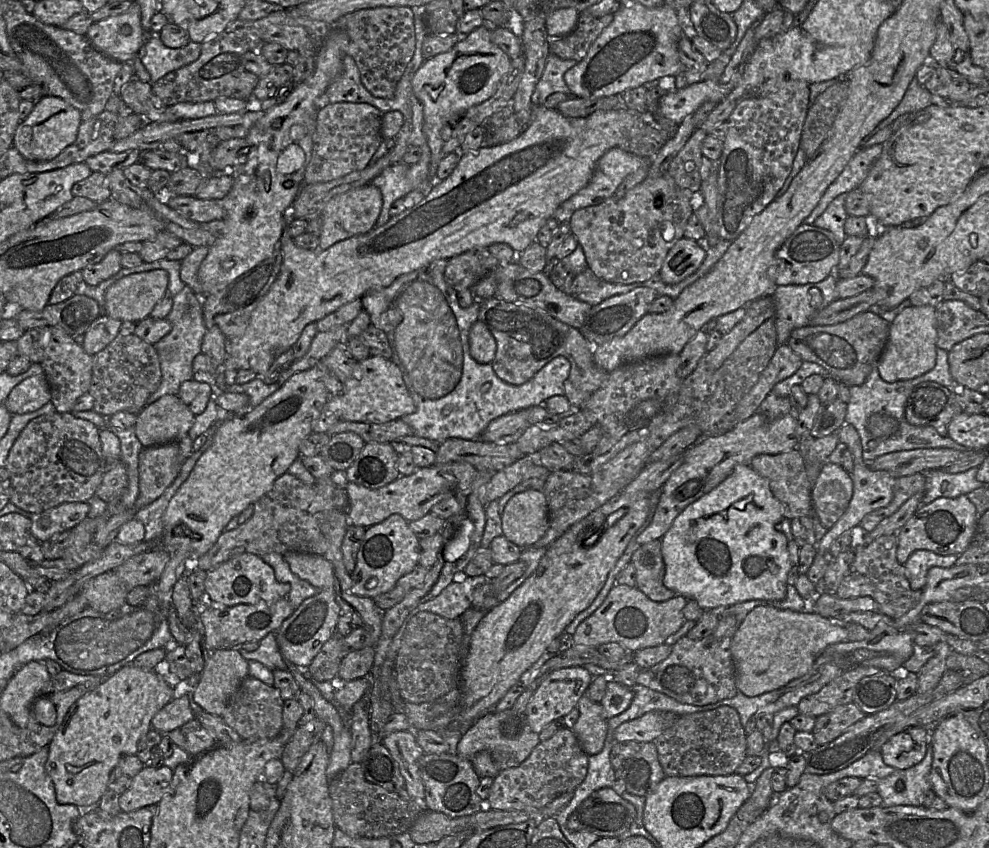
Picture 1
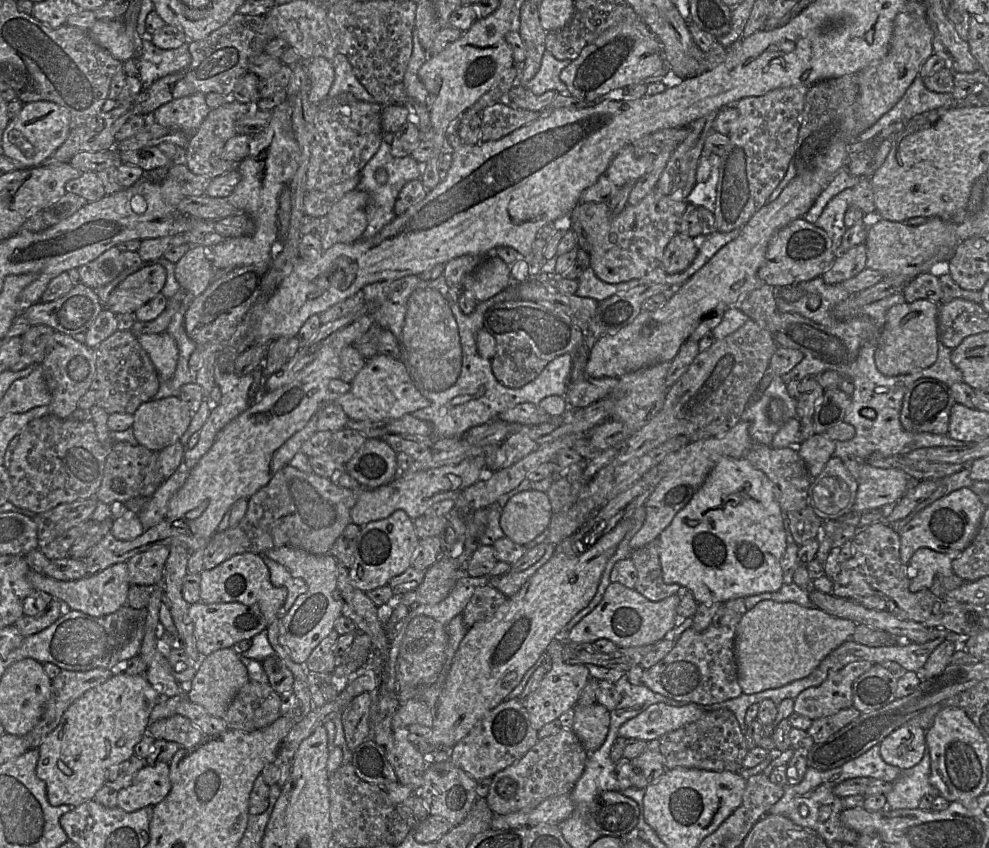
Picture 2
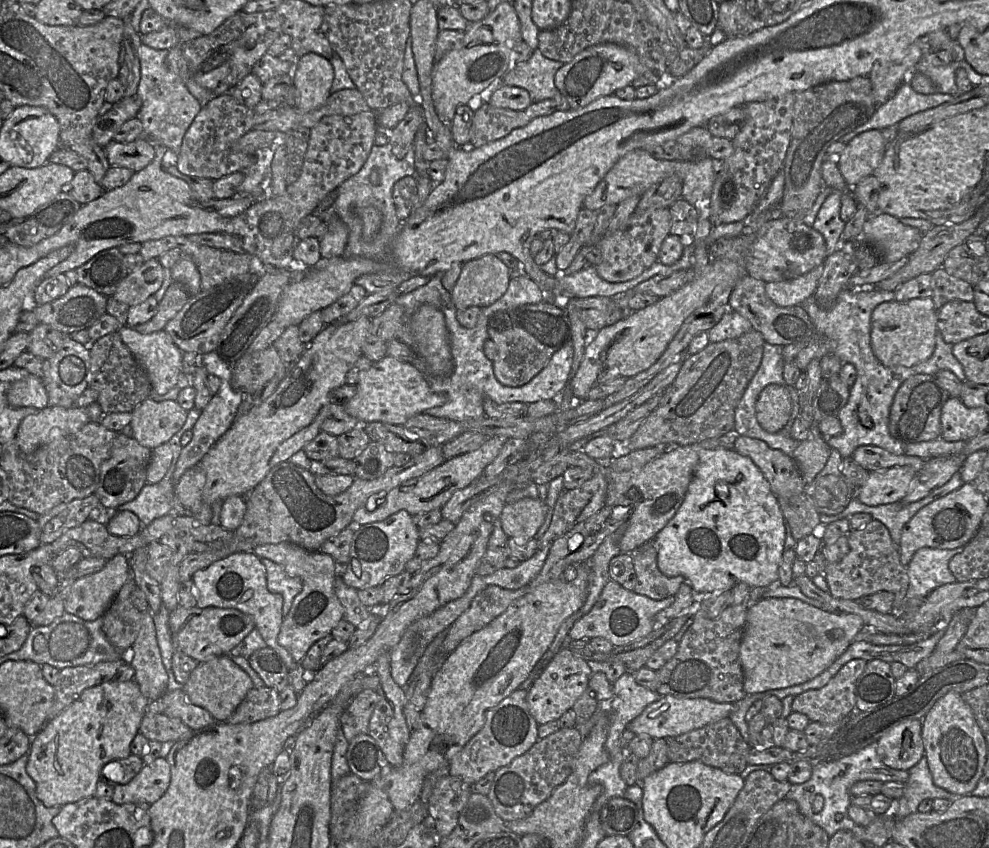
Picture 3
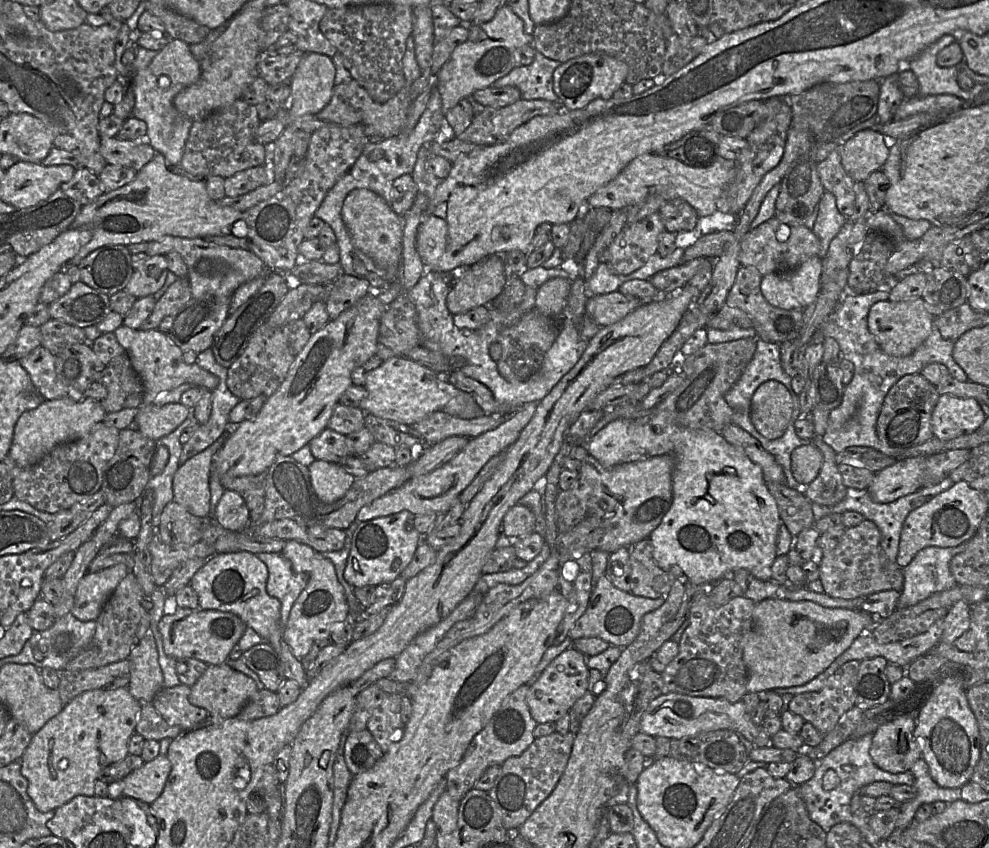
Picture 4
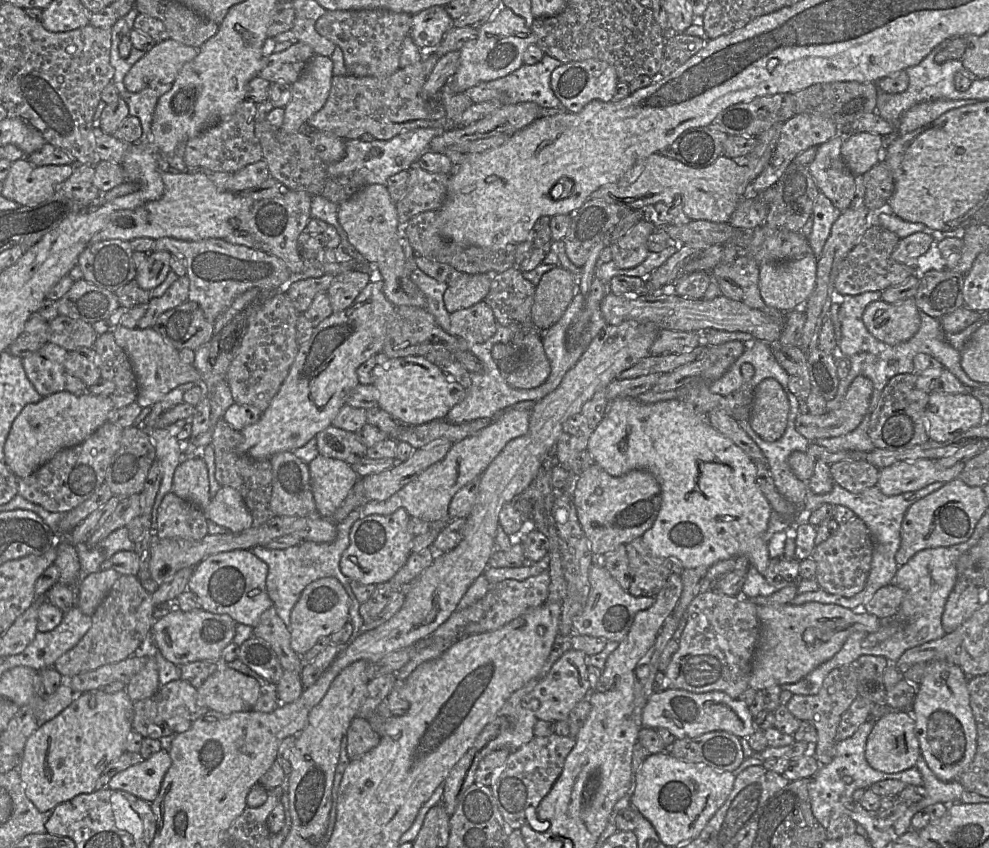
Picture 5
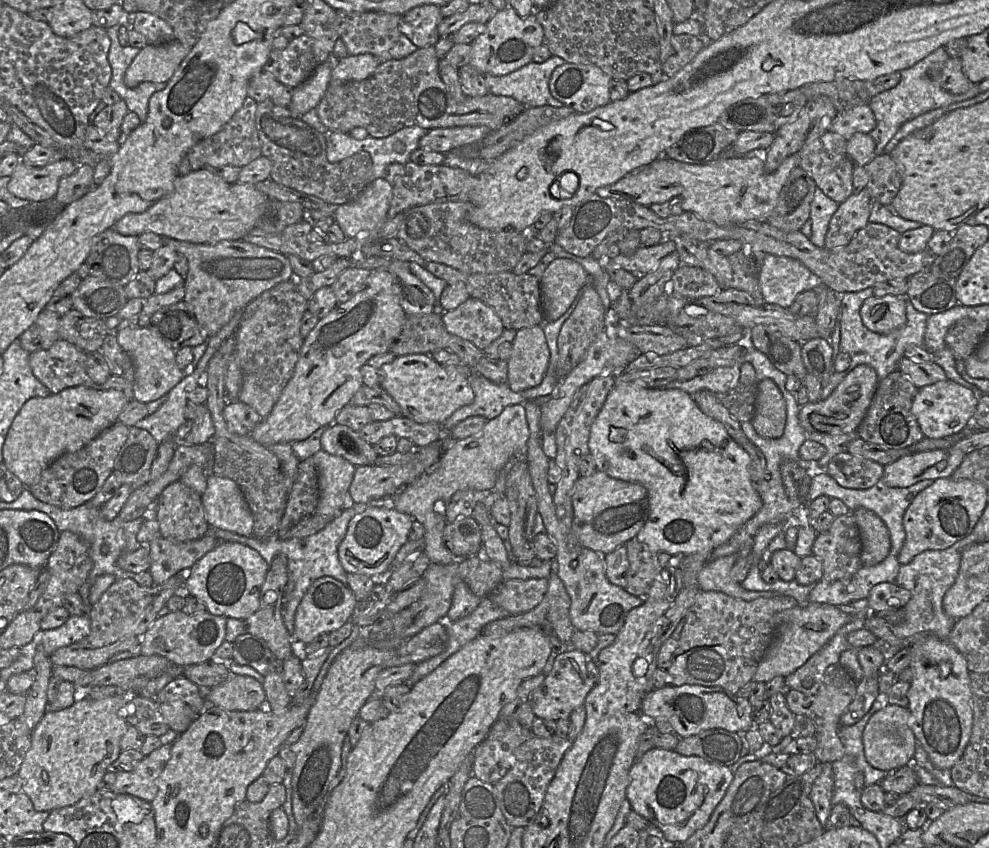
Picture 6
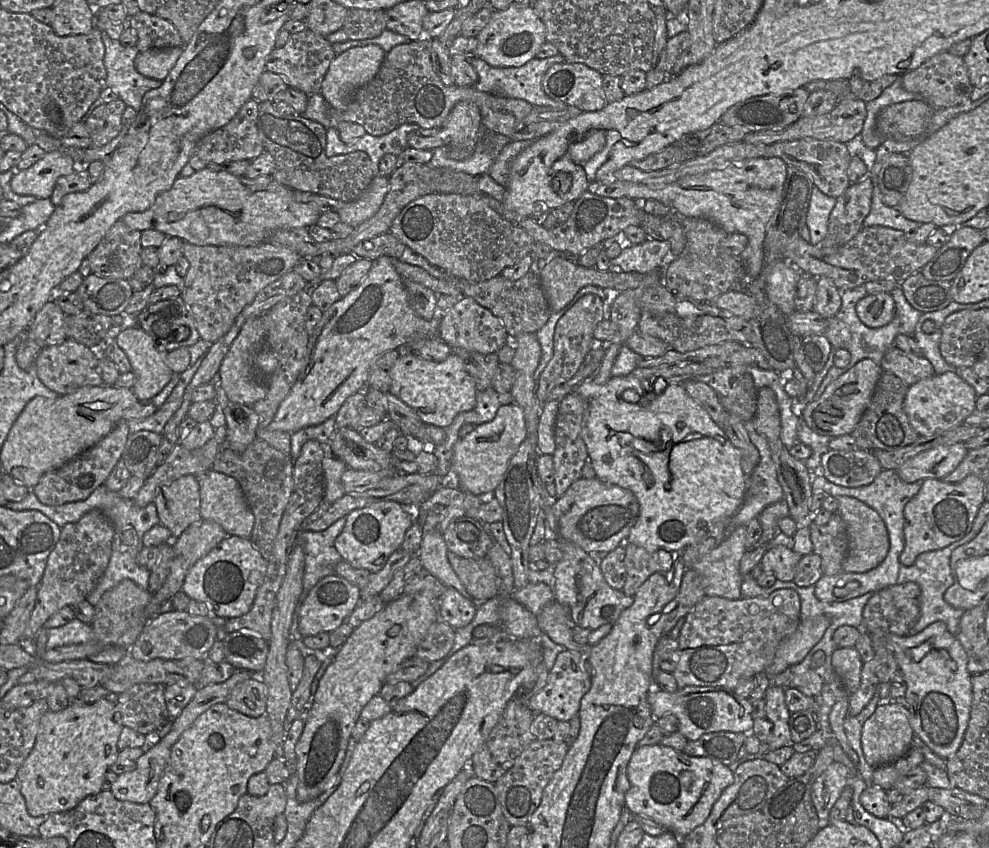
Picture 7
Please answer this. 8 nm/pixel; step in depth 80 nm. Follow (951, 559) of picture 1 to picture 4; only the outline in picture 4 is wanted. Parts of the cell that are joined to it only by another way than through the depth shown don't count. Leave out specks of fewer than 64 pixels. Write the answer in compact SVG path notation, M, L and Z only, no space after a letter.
M961 543L956 547L928 546L920 550L903 568L904 585L898 608L914 606L937 592L955 587L950 561L966 546L967 543Z

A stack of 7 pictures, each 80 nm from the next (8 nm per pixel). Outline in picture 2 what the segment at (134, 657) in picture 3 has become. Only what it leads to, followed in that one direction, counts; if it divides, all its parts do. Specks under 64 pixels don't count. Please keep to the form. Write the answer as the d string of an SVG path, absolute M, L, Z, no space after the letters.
M162 583L151 587L144 636L138 656L146 664L144 676L147 681L160 694L161 698L171 698L180 695L182 688L181 684L172 676L168 660L157 647L156 629L160 623L159 611L163 593Z

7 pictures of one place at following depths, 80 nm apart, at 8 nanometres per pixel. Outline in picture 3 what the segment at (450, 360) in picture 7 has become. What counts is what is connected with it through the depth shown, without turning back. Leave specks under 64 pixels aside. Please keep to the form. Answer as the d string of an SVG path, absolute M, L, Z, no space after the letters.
M385 356L372 367L359 372L356 395L344 405L346 412L360 423L381 421L403 426L412 416L427 409L441 406L447 396L431 390L423 373L412 363Z

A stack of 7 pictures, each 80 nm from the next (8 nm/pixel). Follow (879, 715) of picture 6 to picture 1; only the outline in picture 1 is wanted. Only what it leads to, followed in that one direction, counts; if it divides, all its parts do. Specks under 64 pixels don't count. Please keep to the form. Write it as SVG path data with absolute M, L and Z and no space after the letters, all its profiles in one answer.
M910 727L892 736L880 749L885 764L895 769L908 769L923 760L930 732L921 727Z

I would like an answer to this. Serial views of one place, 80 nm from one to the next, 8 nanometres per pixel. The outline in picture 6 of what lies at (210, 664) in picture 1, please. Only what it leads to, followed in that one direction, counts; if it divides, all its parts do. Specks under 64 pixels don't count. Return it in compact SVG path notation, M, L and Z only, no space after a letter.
M230 676L211 688L205 695L206 703L228 711L256 711L266 700L264 687L249 676Z

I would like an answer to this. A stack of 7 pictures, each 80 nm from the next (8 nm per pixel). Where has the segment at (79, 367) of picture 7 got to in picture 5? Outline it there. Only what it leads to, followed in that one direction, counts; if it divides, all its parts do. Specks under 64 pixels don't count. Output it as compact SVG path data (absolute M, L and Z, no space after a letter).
M46 343L37 352L23 358L23 368L36 391L46 397L58 392L76 396L88 392L82 380L65 371L68 351L54 343Z

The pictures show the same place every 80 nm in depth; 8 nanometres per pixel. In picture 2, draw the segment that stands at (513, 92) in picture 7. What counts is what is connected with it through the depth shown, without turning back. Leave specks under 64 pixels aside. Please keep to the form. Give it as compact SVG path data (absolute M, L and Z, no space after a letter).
M545 51L538 72L526 84L526 88L537 96L547 91L556 91L561 95L569 96L570 93L559 75L570 63L570 60L557 60L552 54Z

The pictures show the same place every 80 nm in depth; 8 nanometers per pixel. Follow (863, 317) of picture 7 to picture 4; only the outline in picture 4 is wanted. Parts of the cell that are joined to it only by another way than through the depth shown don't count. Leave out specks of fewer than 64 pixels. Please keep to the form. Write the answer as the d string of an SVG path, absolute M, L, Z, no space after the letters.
M922 298L901 302L879 301L868 313L868 329L888 355L904 357L913 353L931 334L935 317L925 308Z

